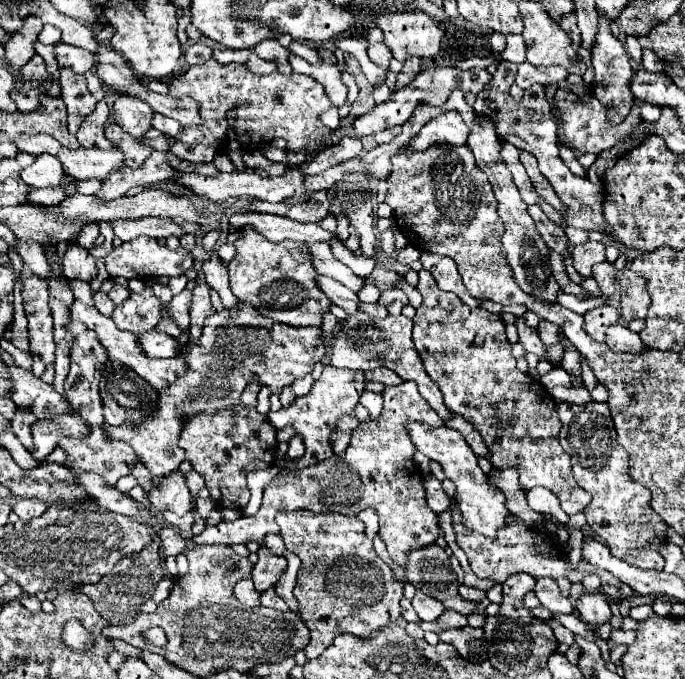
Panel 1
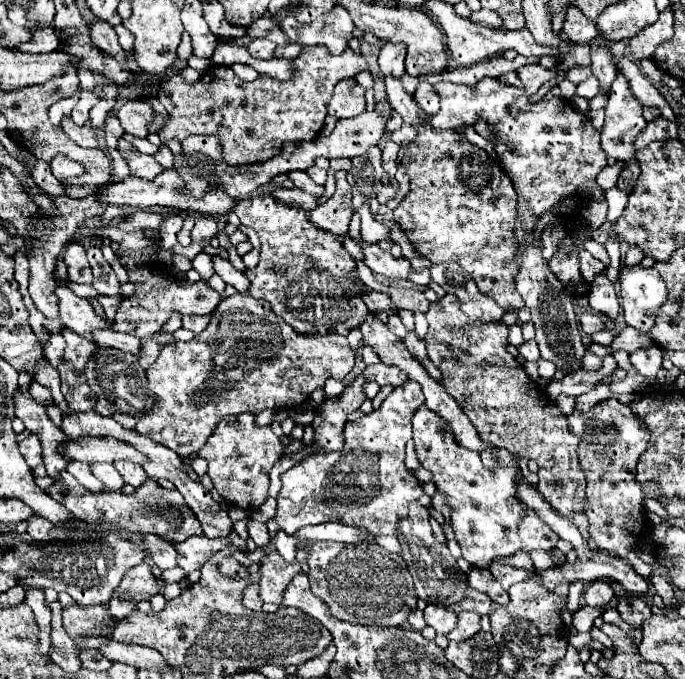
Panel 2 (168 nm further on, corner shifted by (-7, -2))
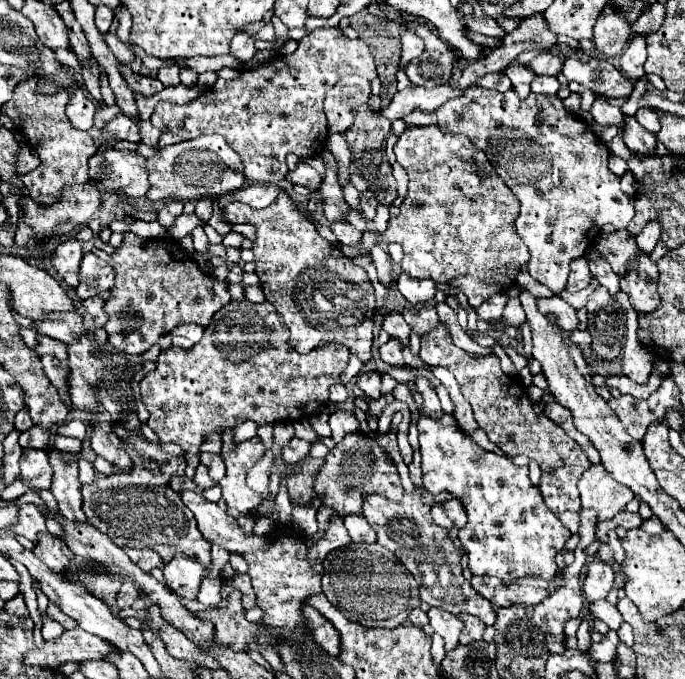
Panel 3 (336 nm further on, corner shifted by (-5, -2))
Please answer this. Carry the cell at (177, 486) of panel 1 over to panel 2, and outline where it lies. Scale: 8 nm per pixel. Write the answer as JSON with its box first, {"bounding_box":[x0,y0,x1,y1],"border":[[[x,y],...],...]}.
{"bounding_box":[49,472,203,544],"border":[[[65,472],[61,476],[61,480],[53,482],[49,494],[57,502],[61,502],[75,518],[85,520],[85,522],[107,522],[129,534],[137,534],[137,536],[155,534],[171,544],[183,542],[195,534],[203,534],[199,520],[195,518],[195,514],[191,514],[183,496],[177,490],[165,490],[151,478],[147,478],[133,494],[91,492],[91,490],[79,486],[79,482],[75,482],[75,478],[69,472]]]}

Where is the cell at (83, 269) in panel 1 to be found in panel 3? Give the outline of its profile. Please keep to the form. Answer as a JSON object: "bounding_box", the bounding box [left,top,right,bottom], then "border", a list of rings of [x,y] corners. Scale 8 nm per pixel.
{"bounding_box":[53,240,83,288],"border":[[[67,240],[67,242],[59,244],[57,250],[55,250],[55,254],[53,254],[53,266],[55,266],[57,274],[71,288],[77,288],[81,258],[83,258],[83,252],[81,252],[79,240]]]}

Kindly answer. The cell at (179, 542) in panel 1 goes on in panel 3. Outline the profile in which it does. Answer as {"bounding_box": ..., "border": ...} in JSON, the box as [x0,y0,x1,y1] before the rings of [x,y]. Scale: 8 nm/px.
{"bounding_box":[125,548,165,572],"border":[[[125,548],[125,554],[145,572],[151,572],[153,568],[163,568],[165,560],[155,550],[137,550],[137,548]]]}

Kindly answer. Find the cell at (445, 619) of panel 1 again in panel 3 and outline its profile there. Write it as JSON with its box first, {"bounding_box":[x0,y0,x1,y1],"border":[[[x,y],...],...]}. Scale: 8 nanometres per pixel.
{"bounding_box":[459,614,485,644],"border":[[[459,614],[459,618],[465,622],[465,628],[461,632],[461,634],[465,634],[465,638],[461,638],[459,642],[461,644],[469,644],[469,642],[475,642],[475,640],[481,640],[485,624],[479,618],[471,616],[471,614]]]}

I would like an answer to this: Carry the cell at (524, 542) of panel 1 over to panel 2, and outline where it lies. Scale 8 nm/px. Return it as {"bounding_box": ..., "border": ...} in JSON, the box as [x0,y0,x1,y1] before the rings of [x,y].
{"bounding_box":[497,552,535,574],"border":[[[517,552],[515,556],[509,556],[509,558],[497,560],[497,562],[503,562],[503,564],[509,564],[509,566],[515,566],[515,568],[525,568],[525,570],[529,570],[531,574],[535,572],[533,560],[531,560],[531,558],[529,558],[529,554],[525,554],[525,552]]]}

